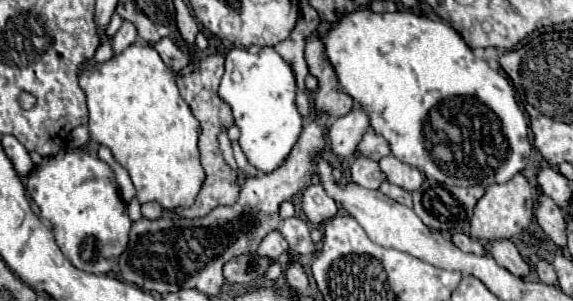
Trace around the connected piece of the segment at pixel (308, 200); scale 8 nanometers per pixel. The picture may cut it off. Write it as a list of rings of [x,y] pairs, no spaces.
[[[312,183],[302,191],[302,211],[310,223],[322,225],[336,215],[336,203],[326,195],[320,183]]]

